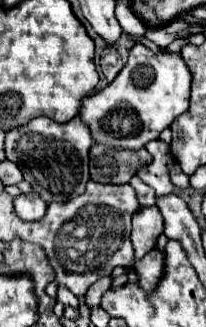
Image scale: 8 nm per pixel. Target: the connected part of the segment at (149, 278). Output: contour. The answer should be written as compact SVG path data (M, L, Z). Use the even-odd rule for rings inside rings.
M152 249L146 257L142 257L138 263L136 263L136 273L138 273L138 283L150 291L156 287L156 283L160 281L162 277L162 269L164 269L164 255L162 251L158 249Z

